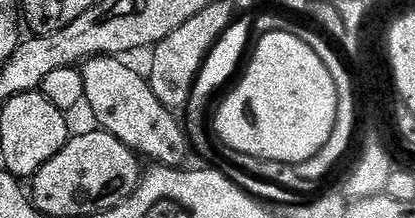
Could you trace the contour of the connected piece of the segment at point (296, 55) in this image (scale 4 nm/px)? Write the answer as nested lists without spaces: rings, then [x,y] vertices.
[[[270,29],[267,32],[259,43],[257,40],[253,44],[252,54],[240,78],[225,92],[224,98],[217,104],[218,115],[216,111],[212,119],[212,127],[216,135],[223,139],[223,144],[234,151],[257,159],[267,159],[270,163],[283,165],[303,163],[316,153],[320,153],[328,137],[332,137],[332,129],[336,125],[338,116],[336,85],[328,74],[328,69],[324,69],[324,61],[320,61],[320,57],[312,53],[312,45],[304,45],[300,37],[287,31]]]

